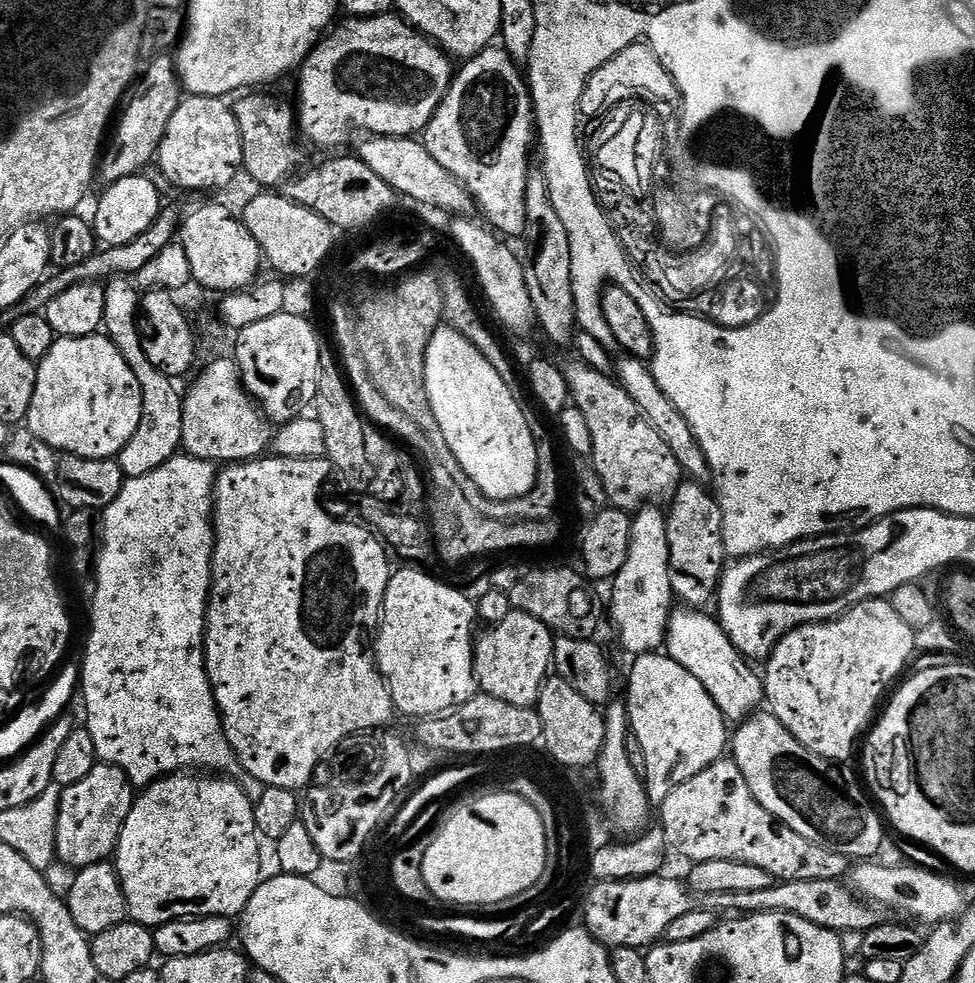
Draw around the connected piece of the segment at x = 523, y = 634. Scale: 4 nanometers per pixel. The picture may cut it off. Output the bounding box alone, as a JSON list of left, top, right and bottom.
[472,610,554,708]

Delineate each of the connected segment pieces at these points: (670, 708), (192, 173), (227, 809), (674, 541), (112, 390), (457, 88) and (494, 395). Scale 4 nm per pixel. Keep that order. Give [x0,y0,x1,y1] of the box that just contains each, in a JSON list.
[[626,652,730,808],[155,95,244,192],[114,774,262,929],[667,481,728,610],[26,334,142,460],[422,46,537,237],[424,326,536,500]]

